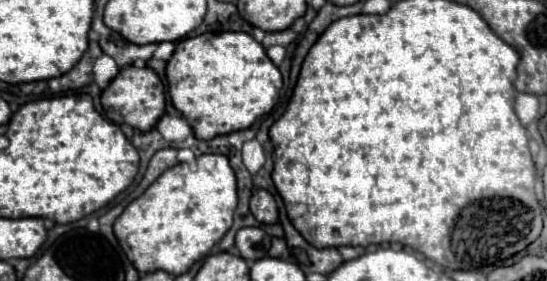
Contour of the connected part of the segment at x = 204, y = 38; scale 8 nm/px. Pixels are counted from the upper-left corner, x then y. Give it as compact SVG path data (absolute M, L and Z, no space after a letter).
M243 31L205 33L181 39L175 47L173 57L167 61L167 83L175 109L181 111L183 117L189 121L197 139L213 139L217 135L251 127L255 119L259 119L275 107L279 99L279 89L283 85L281 73L277 65L267 57L265 47Z

